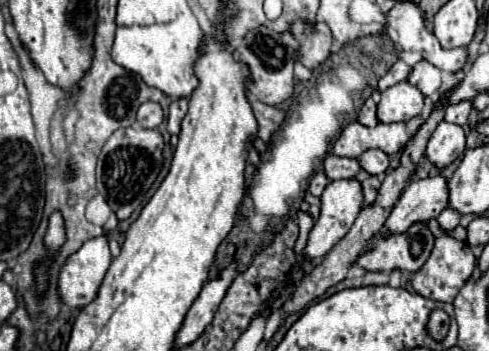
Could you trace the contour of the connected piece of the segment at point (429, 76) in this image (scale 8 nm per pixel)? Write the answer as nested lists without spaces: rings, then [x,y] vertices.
[[[418,61],[414,65],[414,71],[410,73],[408,83],[412,83],[414,87],[418,87],[424,97],[432,97],[432,95],[436,95],[440,91],[440,85],[442,85],[440,69],[434,67],[432,63]]]

